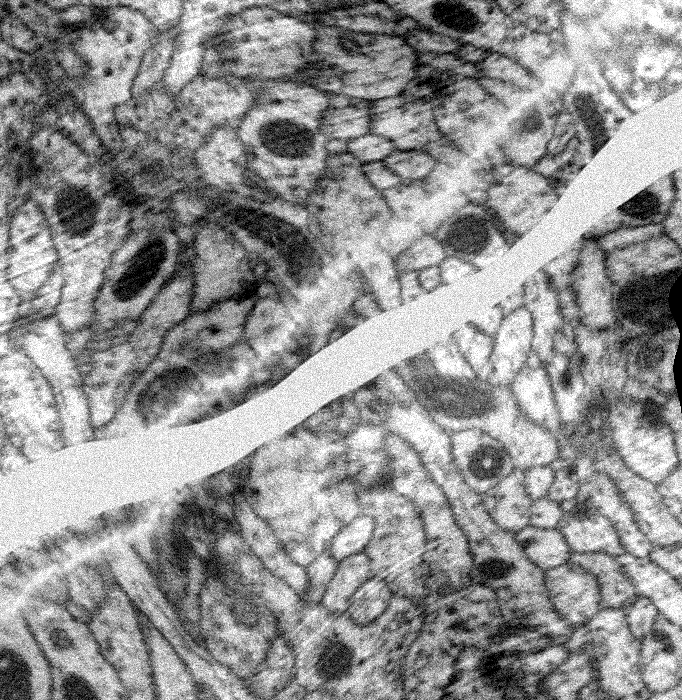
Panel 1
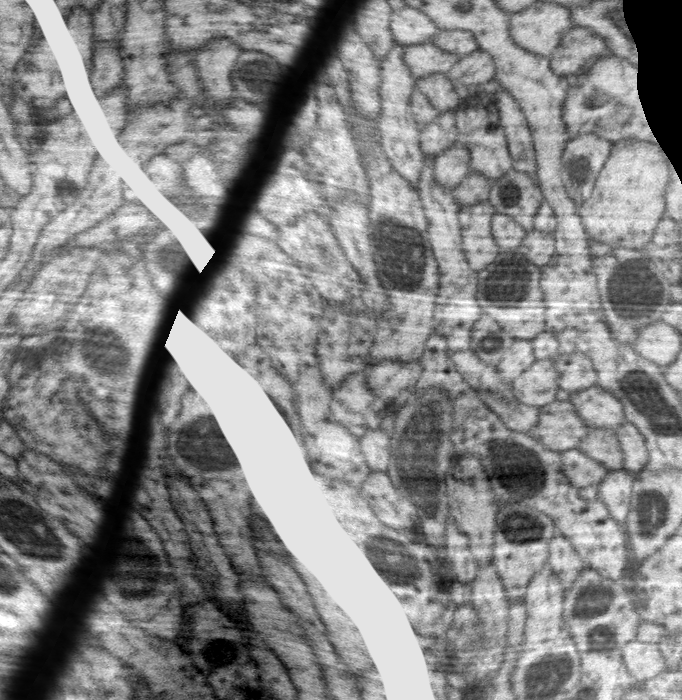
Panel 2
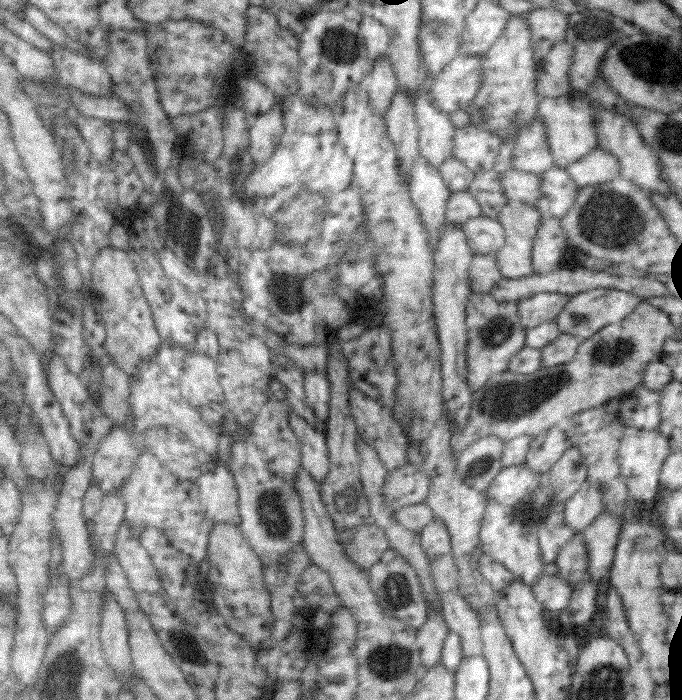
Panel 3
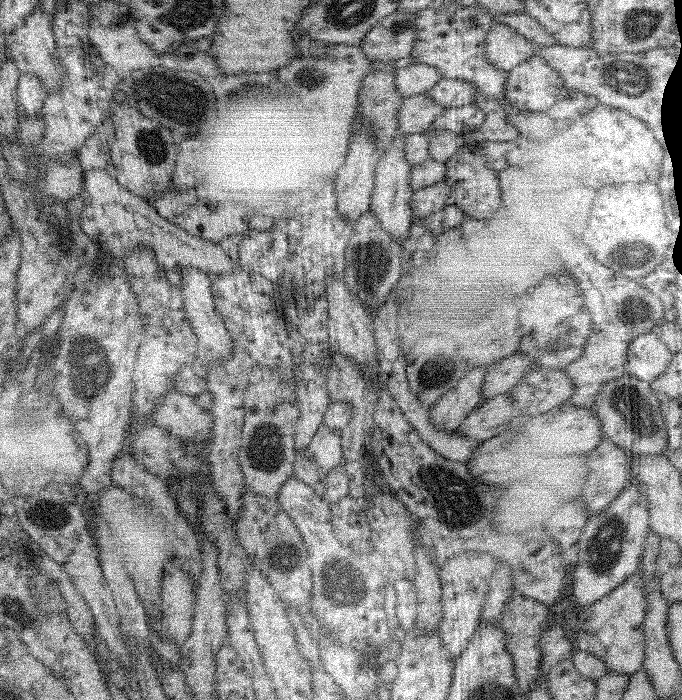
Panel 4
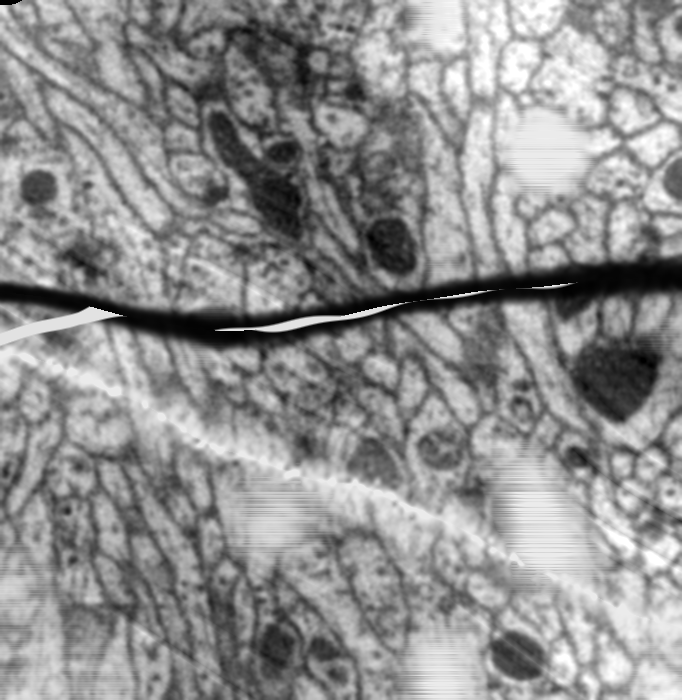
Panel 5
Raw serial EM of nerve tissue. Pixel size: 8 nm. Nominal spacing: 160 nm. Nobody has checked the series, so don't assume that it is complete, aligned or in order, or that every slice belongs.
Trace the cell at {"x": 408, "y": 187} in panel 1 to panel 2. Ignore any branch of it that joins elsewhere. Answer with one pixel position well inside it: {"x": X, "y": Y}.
{"x": 476, "y": 69}

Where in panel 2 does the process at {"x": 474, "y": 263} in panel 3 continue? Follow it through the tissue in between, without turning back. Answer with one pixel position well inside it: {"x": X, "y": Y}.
{"x": 451, "y": 169}

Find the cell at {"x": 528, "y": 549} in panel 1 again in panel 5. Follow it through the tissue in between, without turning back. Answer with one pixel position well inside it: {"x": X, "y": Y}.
{"x": 661, "y": 548}

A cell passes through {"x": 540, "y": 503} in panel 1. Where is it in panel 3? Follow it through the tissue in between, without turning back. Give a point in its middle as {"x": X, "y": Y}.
{"x": 511, "y": 484}

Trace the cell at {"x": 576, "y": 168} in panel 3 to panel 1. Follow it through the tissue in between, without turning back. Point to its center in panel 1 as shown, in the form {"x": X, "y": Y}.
{"x": 529, "y": 123}

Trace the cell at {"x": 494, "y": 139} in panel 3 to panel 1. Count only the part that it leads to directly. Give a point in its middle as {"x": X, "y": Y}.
{"x": 375, "y": 147}

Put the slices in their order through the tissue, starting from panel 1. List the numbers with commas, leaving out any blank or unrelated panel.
1, 4, 2, 5, 3

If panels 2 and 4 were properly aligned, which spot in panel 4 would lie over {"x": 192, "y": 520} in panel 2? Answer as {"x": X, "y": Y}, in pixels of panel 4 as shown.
{"x": 232, "y": 532}

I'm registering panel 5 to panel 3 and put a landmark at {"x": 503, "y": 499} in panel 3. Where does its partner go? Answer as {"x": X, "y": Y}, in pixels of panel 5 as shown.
{"x": 619, "y": 497}

